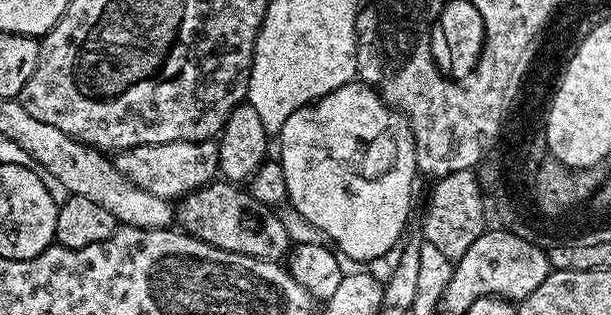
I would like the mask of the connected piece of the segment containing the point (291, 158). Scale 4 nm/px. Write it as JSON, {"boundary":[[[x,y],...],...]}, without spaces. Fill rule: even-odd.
{"boundary":[[[354,80],[335,88],[335,92],[319,101],[291,112],[283,124],[279,141],[279,161],[288,201],[293,201],[294,208],[315,229],[322,230],[346,259],[369,262],[372,258],[383,257],[393,245],[396,247],[402,241],[401,233],[409,218],[413,177],[419,174],[417,149],[405,115],[385,105],[384,98],[373,87]],[[380,146],[381,195],[373,199],[349,194],[345,173],[359,169],[361,157]]]}

